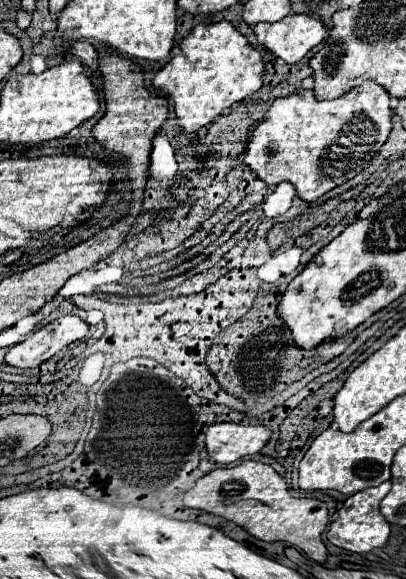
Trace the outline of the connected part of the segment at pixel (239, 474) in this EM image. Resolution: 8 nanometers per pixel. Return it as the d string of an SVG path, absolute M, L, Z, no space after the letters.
M244 460L232 468L218 468L196 480L194 488L184 494L184 506L224 516L248 530L264 542L284 540L302 550L314 562L324 562L328 550L322 542L322 532L328 524L328 508L322 500L292 498L284 478L270 466L254 460Z

